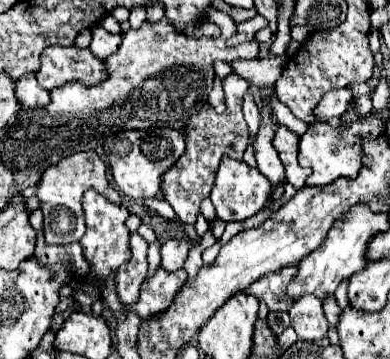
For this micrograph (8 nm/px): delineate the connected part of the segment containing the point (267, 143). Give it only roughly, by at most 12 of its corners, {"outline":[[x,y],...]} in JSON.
{"outline":[[261,113],[255,147],[257,169],[273,185],[285,181],[283,165],[271,145],[277,121]]}

